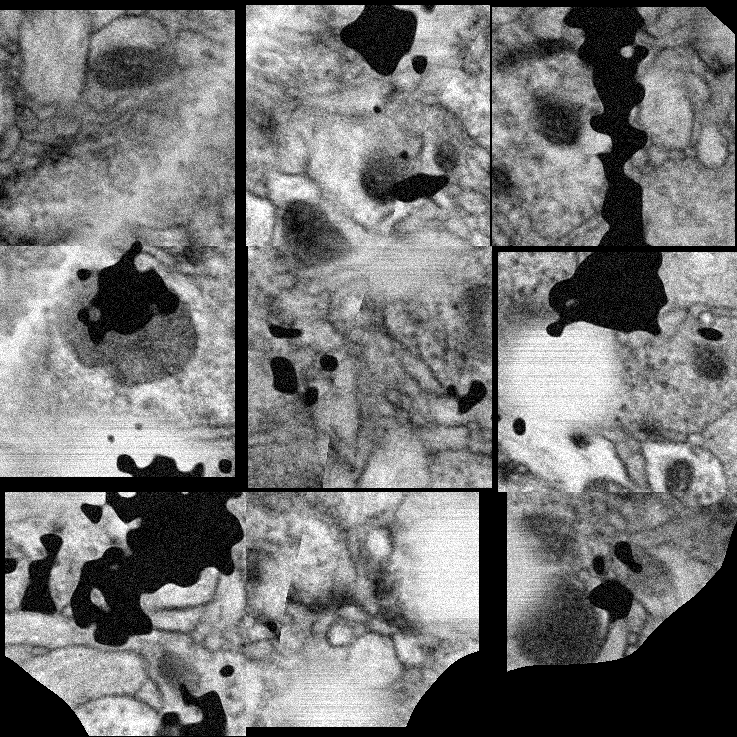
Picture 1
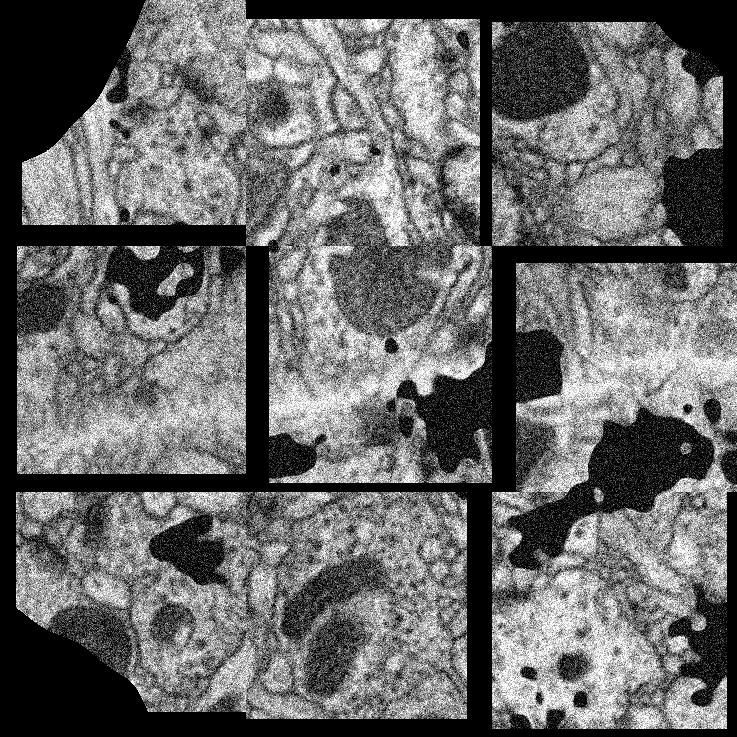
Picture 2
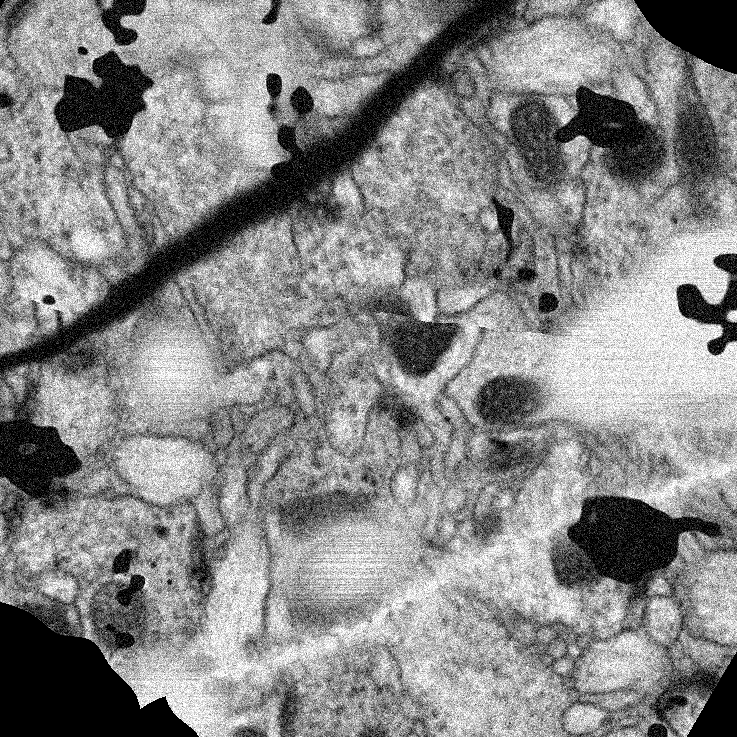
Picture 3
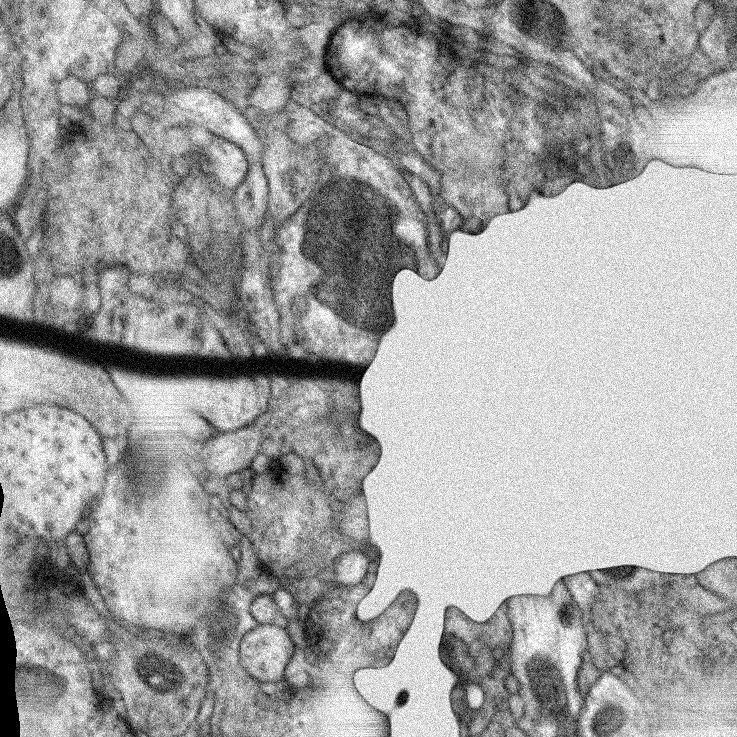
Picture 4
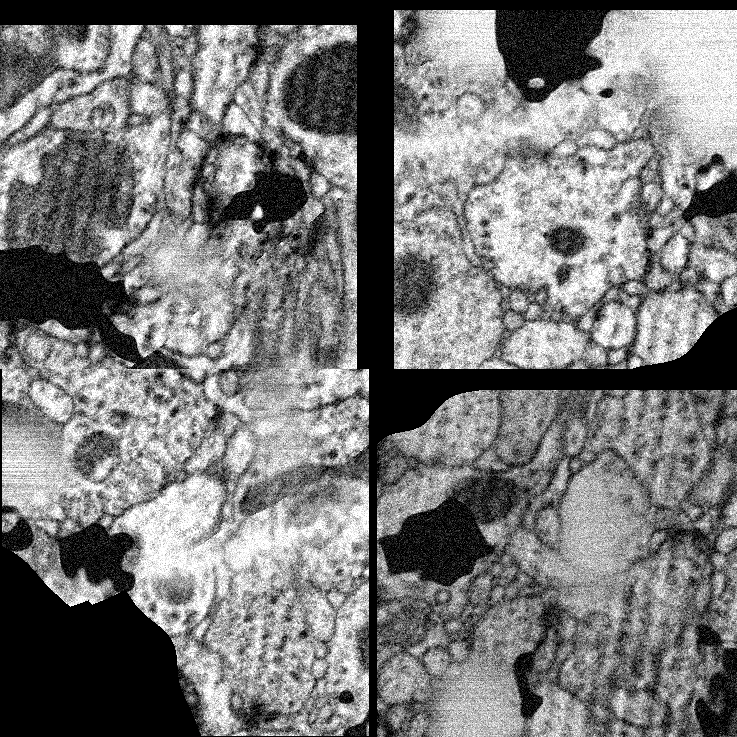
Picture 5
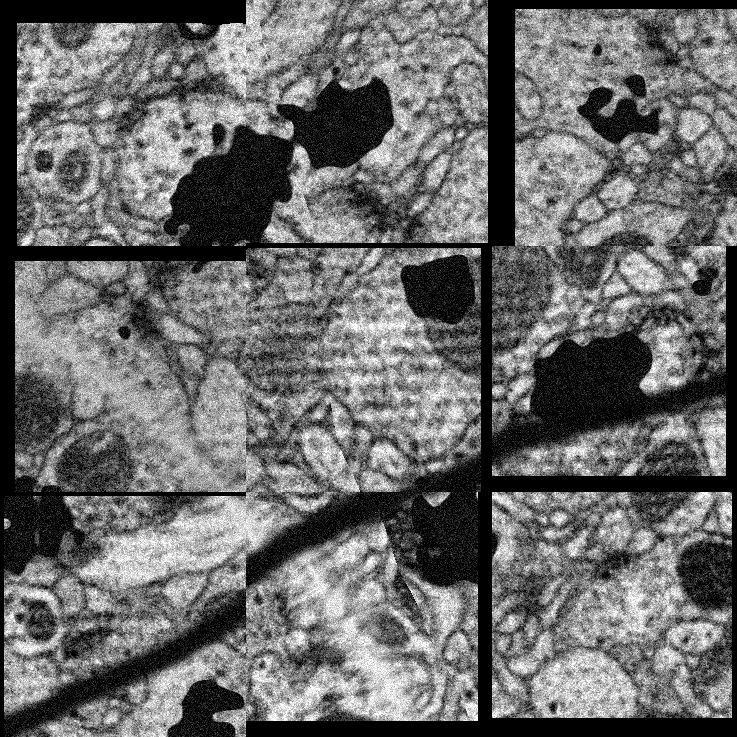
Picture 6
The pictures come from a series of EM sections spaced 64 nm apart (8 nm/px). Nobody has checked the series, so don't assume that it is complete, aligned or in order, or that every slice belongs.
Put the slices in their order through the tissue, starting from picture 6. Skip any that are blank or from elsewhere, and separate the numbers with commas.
6, 3, 1, 4, 5, 2

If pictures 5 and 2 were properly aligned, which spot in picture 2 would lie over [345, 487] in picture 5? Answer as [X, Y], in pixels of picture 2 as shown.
[348, 606]

